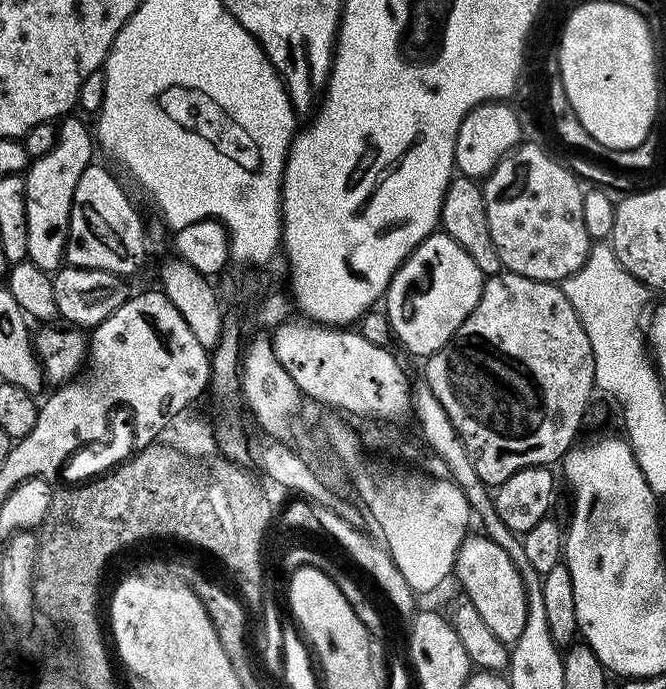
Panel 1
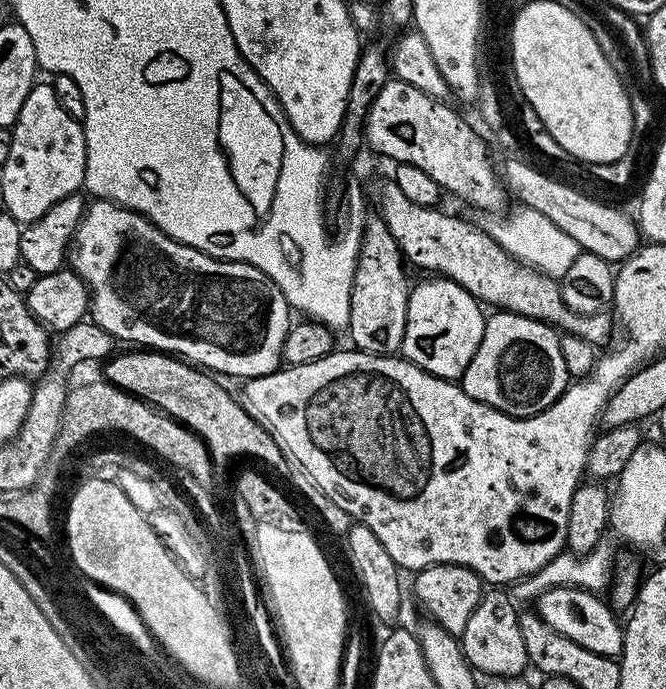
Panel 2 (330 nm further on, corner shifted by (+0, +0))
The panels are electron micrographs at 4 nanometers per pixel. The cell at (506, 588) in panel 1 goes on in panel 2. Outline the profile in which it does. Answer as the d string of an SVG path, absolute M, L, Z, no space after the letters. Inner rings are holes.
M571 586L550 587L535 597L534 611L554 630L558 630L558 634L570 638L570 642L578 642L578 646L586 646L586 650L594 650L594 654L616 658L624 650L622 622L616 618L617 613L609 601L605 597L603 600L595 591Z

